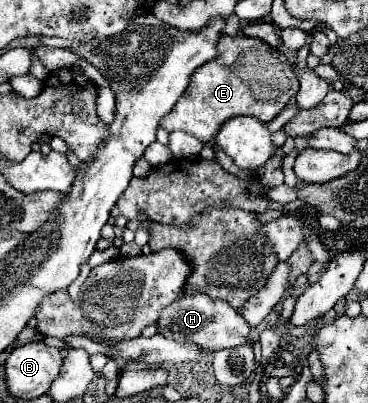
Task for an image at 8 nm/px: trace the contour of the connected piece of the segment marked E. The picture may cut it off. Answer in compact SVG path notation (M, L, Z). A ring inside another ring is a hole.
M223 34L219 40L219 56L195 70L185 96L181 96L175 108L161 120L161 128L167 132L183 130L201 142L211 142L229 118L255 116L269 122L287 106L297 90L299 82L283 54L269 48L267 42L259 38Z

